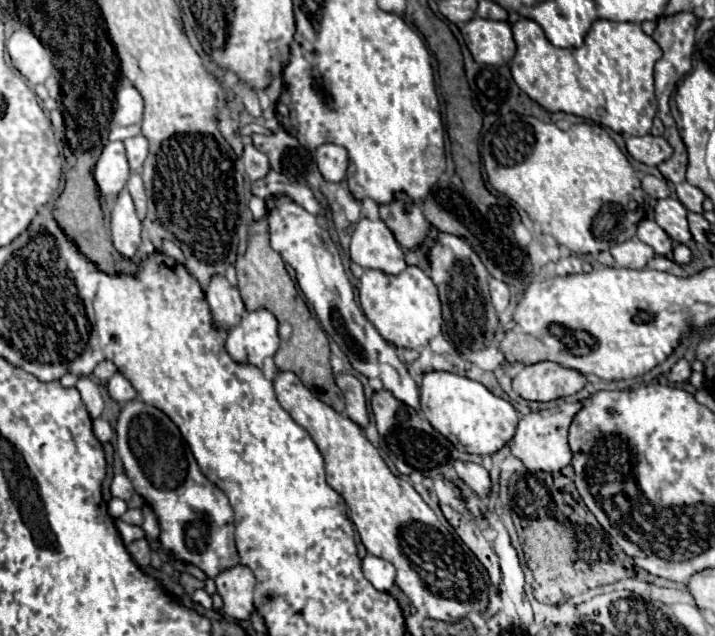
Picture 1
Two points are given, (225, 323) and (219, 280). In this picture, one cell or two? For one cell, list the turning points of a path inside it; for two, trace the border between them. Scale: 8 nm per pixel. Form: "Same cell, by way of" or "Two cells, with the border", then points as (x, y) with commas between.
Same cell, by way of (225, 302)

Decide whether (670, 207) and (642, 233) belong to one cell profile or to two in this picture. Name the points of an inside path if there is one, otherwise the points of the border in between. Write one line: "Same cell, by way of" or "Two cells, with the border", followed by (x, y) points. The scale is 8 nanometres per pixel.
Two cells, with the border (653, 218), (653, 220), (656, 221), (656, 223), (668, 234), (668, 237), (670, 237), (674, 245)

